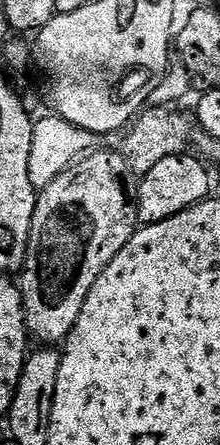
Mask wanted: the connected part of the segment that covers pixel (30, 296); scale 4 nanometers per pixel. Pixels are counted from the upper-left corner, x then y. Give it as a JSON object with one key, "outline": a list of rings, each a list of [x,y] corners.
{"outline":[[[101,149],[79,157],[38,193],[26,264],[20,270],[26,332],[38,343],[65,342],[92,283],[140,228],[136,176],[121,152]]]}

